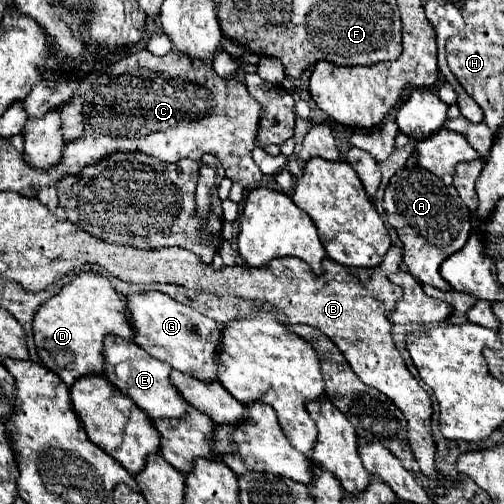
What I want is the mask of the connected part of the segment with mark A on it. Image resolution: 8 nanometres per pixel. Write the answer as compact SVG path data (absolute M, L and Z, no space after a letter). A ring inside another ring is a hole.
M421 165L405 167L397 171L387 189L383 209L387 221L397 231L403 241L403 261L407 271L421 283L433 285L437 289L451 289L451 285L441 277L441 263L459 251L471 233L471 213L467 205L461 201L453 185L445 185L439 177L423 169Z

